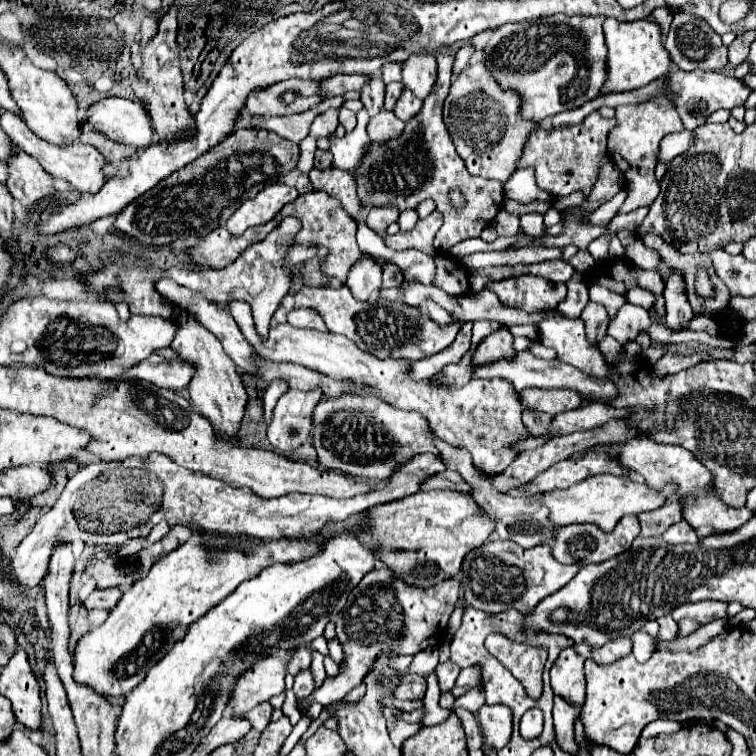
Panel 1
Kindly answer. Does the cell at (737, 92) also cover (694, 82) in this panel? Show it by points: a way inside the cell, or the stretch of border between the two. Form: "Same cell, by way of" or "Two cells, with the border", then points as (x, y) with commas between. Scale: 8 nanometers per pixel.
Same cell, by way of (715, 87)

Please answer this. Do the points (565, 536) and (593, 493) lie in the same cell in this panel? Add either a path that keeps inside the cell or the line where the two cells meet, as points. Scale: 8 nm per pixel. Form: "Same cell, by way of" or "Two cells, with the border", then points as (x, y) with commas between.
Two cells, with the border (559, 527), (591, 523), (596, 524), (604, 533), (611, 533), (618, 524), (618, 521), (622, 520), (622, 517), (638, 516)

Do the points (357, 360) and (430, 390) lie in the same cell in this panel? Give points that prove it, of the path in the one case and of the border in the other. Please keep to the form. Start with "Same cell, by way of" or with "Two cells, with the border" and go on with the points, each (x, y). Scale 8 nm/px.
Same cell, by way of (370, 364), (385, 384)

